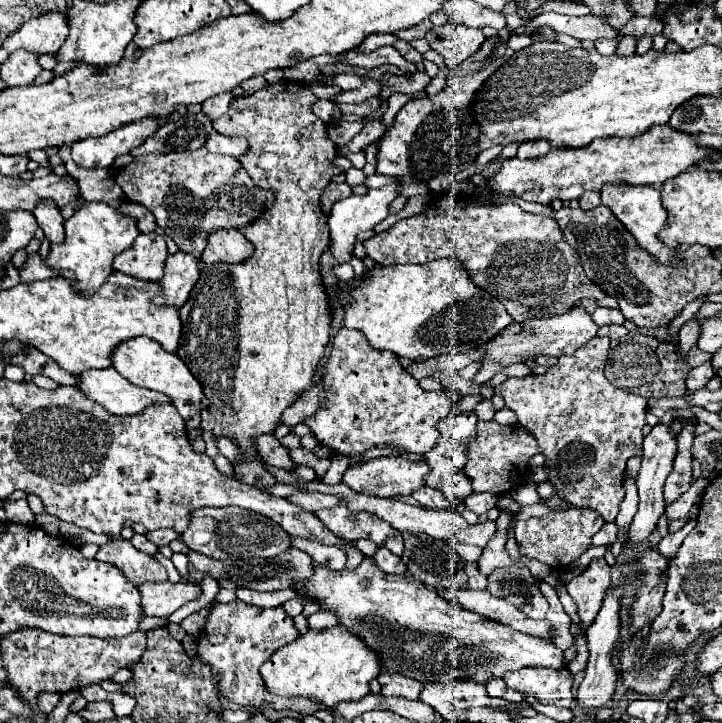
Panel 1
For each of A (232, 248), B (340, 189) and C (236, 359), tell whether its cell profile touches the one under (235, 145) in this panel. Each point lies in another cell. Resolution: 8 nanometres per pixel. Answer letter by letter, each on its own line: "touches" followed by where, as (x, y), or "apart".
A: apart
B: apart
C: touches (238, 137)

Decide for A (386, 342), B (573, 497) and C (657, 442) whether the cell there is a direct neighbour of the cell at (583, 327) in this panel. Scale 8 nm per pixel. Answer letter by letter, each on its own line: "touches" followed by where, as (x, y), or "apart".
A: touches (498, 332)
B: touches (578, 348)
C: apart

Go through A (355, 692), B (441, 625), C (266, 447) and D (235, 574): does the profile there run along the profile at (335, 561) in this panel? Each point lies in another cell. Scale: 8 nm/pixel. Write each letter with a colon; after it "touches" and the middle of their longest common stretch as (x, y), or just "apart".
A: apart
B: touches (328, 566)
C: apart
D: touches (305, 551)

